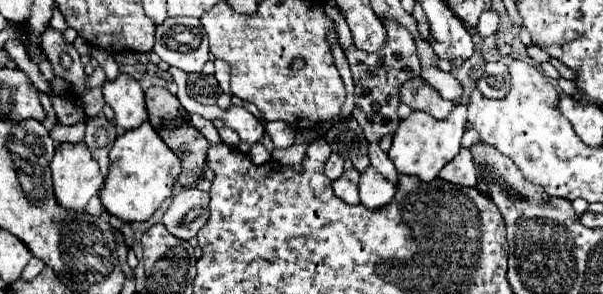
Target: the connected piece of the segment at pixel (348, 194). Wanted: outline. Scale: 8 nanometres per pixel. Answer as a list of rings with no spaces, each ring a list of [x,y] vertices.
[[[352,167],[352,169],[344,171],[342,177],[332,181],[332,189],[334,189],[336,197],[340,197],[344,203],[358,205],[360,203],[360,199],[358,199],[358,177],[360,177],[360,173]]]

